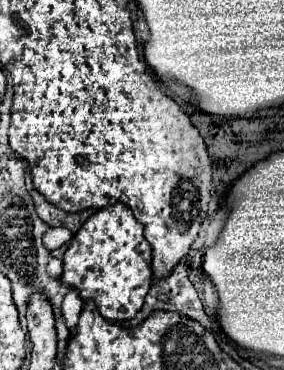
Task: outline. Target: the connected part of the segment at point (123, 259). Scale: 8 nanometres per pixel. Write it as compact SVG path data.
M118 202L96 210L84 222L64 252L62 282L76 288L82 300L92 298L106 320L118 322L134 318L152 284L152 246L146 242L142 226L130 208Z

